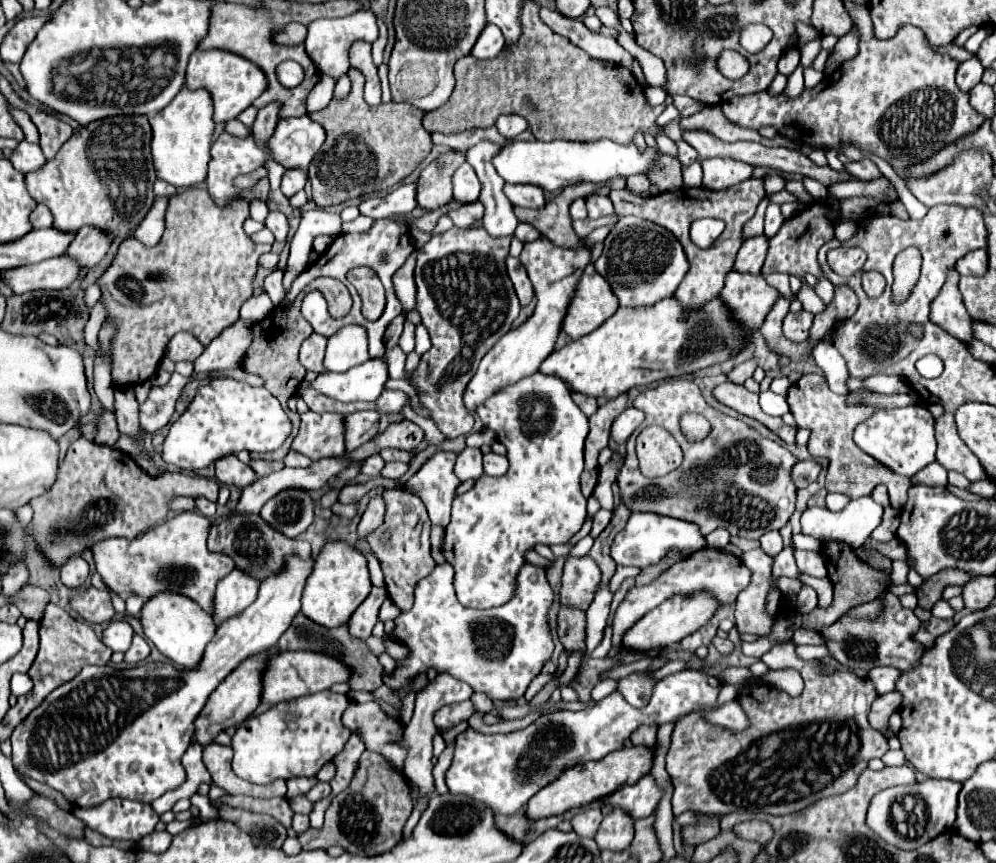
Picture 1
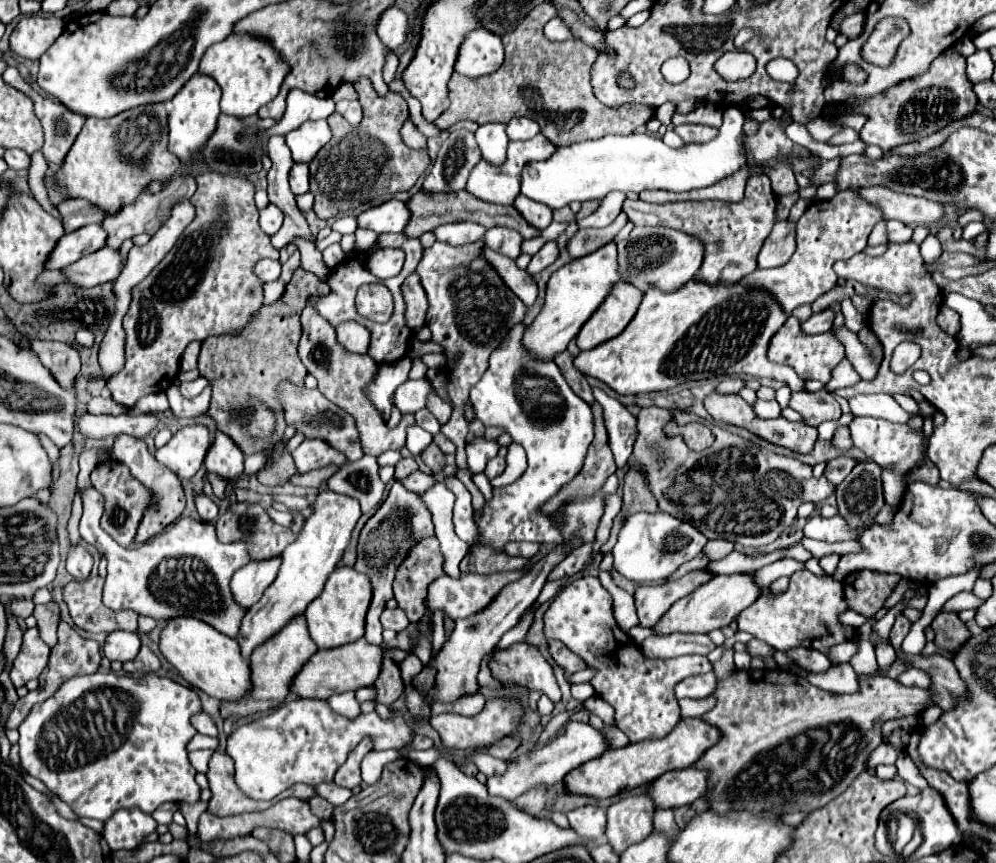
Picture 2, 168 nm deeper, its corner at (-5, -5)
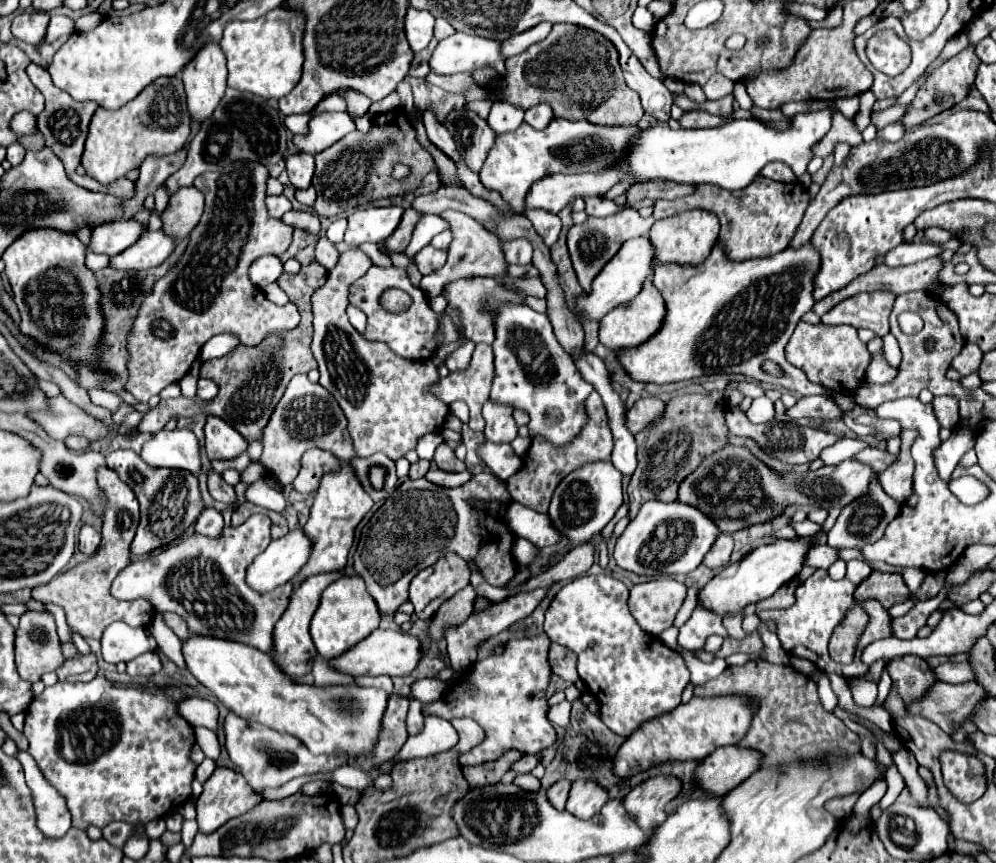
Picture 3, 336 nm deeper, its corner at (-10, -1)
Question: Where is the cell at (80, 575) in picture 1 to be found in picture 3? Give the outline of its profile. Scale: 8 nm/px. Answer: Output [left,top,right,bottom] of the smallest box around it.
[78,525,100,555]

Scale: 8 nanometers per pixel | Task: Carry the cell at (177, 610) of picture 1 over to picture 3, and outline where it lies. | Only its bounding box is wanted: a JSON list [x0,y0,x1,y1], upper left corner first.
[182,635,388,763]

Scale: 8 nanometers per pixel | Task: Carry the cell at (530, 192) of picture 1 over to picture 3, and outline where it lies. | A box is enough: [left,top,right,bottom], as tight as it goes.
[524,209,562,247]

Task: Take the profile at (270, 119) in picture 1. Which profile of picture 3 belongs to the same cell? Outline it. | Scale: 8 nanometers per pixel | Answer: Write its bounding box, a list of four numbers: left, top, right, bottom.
[314,237,338,269]

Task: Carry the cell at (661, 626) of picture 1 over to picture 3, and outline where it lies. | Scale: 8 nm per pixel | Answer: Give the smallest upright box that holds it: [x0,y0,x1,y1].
[698,539,808,617]

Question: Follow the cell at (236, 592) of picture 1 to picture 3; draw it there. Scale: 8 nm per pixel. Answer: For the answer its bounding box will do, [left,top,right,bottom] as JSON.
[246,531,308,593]

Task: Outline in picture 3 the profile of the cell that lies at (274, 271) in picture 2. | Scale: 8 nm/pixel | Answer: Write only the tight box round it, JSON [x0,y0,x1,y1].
[250,255,284,289]

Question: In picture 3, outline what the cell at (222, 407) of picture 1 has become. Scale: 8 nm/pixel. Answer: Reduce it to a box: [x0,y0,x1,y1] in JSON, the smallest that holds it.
[142,429,200,475]

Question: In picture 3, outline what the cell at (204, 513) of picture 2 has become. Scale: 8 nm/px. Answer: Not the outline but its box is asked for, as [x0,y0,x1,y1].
[196,509,224,537]

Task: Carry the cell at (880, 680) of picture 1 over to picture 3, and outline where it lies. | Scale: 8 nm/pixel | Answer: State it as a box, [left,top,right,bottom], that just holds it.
[934,661,976,683]

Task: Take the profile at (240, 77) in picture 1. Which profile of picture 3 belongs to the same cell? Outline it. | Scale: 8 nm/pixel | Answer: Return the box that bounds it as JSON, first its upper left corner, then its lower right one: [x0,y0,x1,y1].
[220,7,304,99]

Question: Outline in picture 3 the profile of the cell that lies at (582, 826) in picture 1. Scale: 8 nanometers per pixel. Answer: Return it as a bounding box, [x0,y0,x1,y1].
[566,781,608,821]

